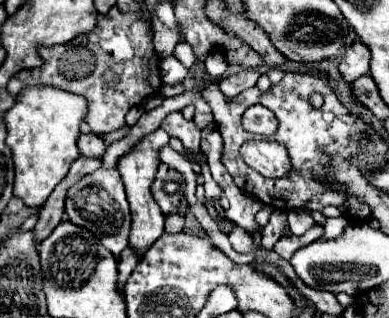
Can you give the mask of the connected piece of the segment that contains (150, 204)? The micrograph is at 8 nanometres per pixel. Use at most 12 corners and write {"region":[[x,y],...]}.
{"region":[[157,128],[119,158],[131,206],[129,246],[149,250],[165,216],[151,196],[159,148]]}

